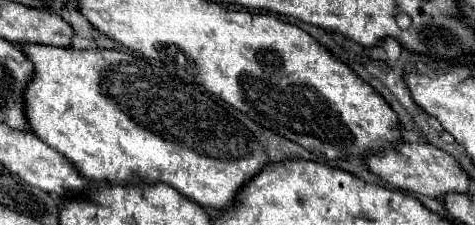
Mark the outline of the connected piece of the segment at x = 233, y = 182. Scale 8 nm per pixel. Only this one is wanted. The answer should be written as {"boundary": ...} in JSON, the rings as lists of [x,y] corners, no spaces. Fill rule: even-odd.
{"boundary":[[[21,43],[19,49],[35,67],[23,93],[27,125],[93,183],[129,183],[129,177],[143,183],[161,181],[201,207],[223,209],[233,201],[241,185],[269,163],[255,135],[247,127],[243,133],[243,123],[231,115],[235,111],[227,109],[221,99],[181,81],[149,59],[113,49],[93,51],[33,43]]]}

